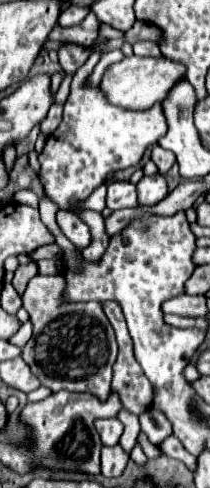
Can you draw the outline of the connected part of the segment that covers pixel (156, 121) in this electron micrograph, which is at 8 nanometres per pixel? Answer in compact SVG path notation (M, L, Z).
M93 53L73 75L71 95L63 107L63 121L53 135L47 137L45 149L39 155L43 189L59 205L59 209L69 209L73 201L87 199L93 189L105 181L109 171L137 165L145 149L155 145L167 131L167 119L161 105L155 105L147 111L125 111L117 105L111 105L99 85L87 87L85 83L97 61L99 53Z

